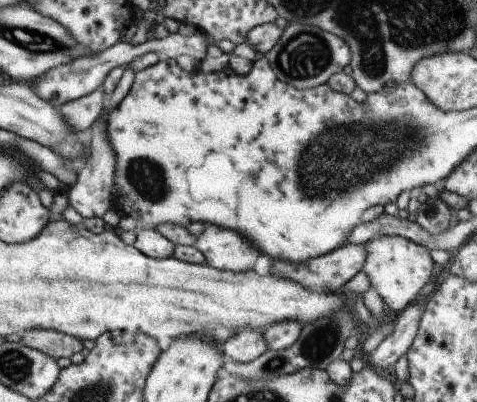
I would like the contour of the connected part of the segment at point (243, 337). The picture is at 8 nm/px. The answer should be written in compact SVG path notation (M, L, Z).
M237 329L227 341L221 344L226 359L249 363L263 355L269 347L262 331L257 329Z

